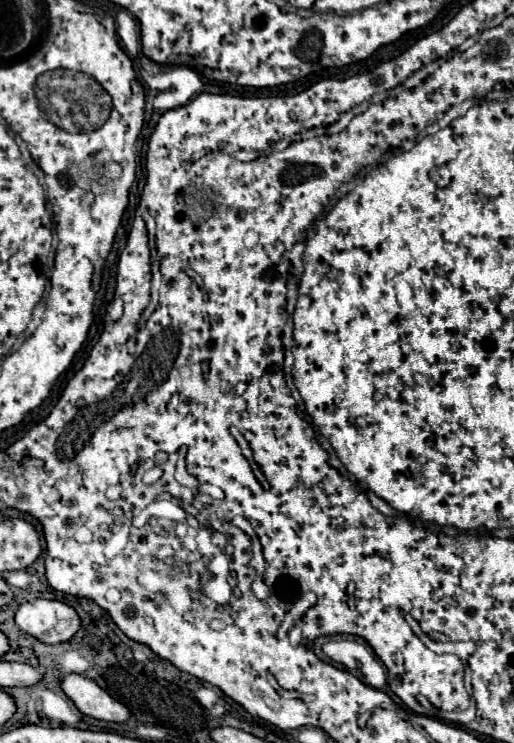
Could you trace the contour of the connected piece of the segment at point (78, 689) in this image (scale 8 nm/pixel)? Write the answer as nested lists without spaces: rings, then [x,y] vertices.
[[[83,674],[65,676],[61,688],[75,702],[75,706],[91,718],[105,722],[127,722],[131,718],[131,712],[125,704],[109,696],[103,688],[99,688]]]

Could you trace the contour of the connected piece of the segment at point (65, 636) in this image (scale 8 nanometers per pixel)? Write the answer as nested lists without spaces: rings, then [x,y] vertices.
[[[45,598],[21,604],[15,614],[15,622],[25,634],[35,636],[45,644],[67,642],[81,628],[81,618],[75,608],[59,600]]]

